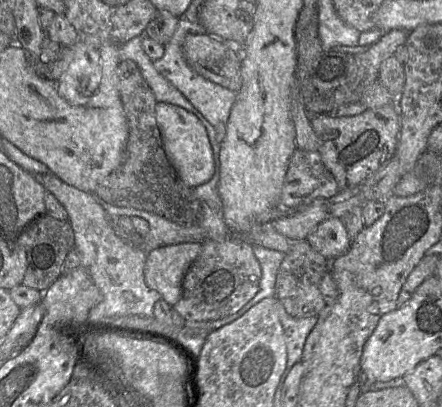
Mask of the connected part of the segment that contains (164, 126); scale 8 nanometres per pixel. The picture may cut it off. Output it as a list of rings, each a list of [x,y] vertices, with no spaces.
[[[164,102],[156,103],[155,115],[166,154],[182,181],[191,188],[208,182],[214,174],[213,152],[198,117],[180,106]]]

